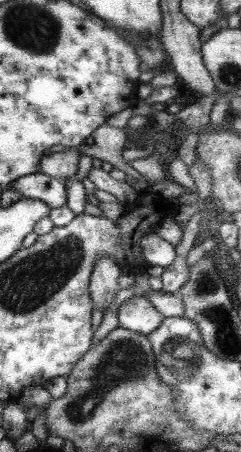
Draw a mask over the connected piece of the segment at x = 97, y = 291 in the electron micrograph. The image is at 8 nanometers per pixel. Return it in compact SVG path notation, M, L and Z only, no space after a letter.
M97 255L88 285L89 299L93 307L99 307L103 313L109 308L109 304L113 302L117 291L120 290L117 284L119 272L121 272L120 266L115 265L111 257Z

